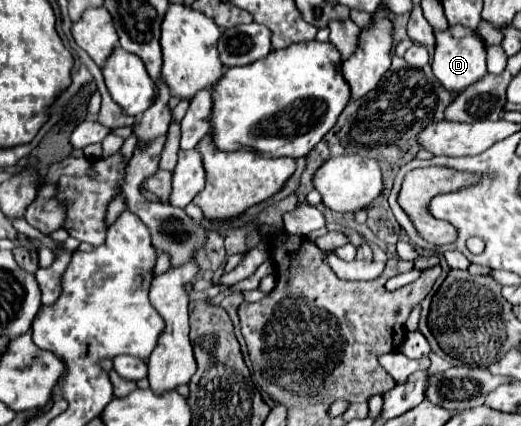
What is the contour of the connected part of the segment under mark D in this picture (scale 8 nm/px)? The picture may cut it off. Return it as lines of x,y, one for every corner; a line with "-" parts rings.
451,26
443,32
435,32
437,38
437,46
435,46
435,54
433,54
433,74
435,78
443,84
445,90
449,92
463,92
467,86
475,84
477,80
481,80
487,74
487,66
485,66
485,44
479,38
479,34
471,28
465,26

